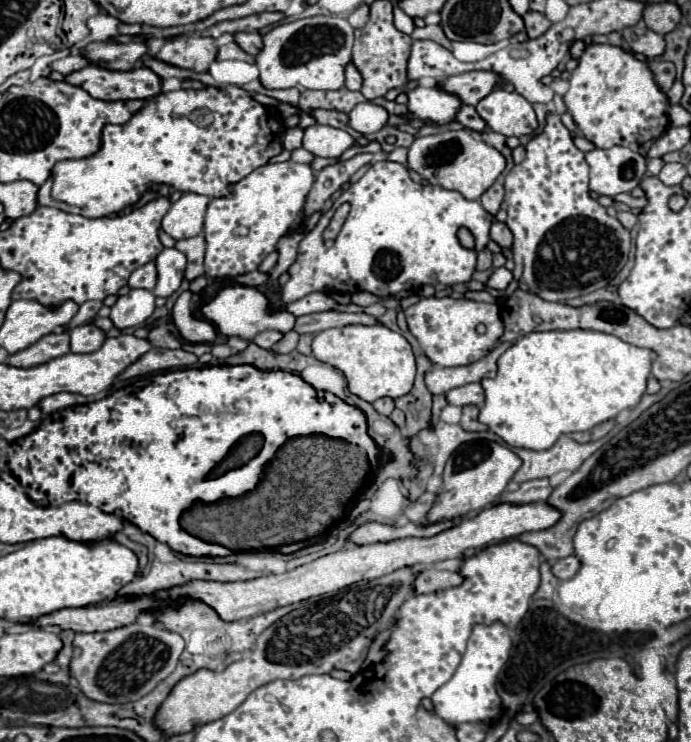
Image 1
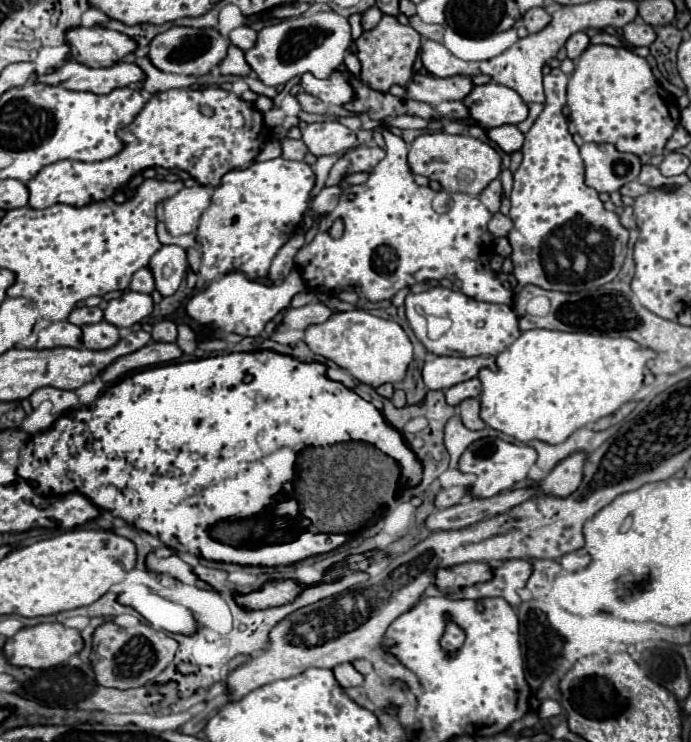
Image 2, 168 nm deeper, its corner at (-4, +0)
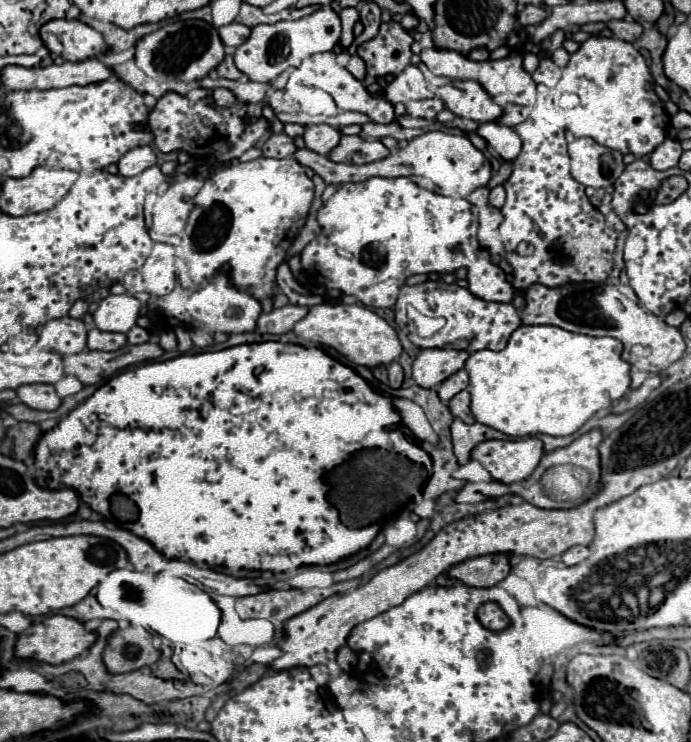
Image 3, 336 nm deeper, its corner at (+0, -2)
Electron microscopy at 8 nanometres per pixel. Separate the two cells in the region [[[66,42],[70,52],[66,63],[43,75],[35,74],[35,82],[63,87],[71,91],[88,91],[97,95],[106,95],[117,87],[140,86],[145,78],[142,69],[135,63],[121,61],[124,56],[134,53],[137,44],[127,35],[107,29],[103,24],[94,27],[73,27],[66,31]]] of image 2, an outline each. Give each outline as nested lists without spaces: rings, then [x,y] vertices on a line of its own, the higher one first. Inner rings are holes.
[[[103,24],[94,27],[73,27],[66,31],[70,52],[68,59],[86,67],[110,67],[124,56],[134,53],[137,44],[127,35],[107,29]]]
[[[67,59],[56,70],[43,75],[35,74],[33,80],[71,91],[106,95],[117,87],[140,86],[144,78],[144,72],[135,63],[118,61],[110,67],[93,68]]]

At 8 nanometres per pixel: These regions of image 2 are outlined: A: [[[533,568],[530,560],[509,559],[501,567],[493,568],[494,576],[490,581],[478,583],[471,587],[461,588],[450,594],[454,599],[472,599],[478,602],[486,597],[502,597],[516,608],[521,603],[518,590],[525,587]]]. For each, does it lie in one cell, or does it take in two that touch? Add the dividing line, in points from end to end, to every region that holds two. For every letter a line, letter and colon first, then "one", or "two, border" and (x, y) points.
A: one

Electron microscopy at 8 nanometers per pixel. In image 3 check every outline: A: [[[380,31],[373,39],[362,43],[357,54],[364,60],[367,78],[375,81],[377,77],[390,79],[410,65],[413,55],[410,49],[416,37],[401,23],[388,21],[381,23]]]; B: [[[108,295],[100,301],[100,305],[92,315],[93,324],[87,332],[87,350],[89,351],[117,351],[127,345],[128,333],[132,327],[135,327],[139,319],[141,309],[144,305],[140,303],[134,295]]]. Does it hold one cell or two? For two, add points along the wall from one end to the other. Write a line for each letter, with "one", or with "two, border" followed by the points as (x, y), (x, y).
A: one
B: two, border (92, 326), (95, 325), (101, 330), (122, 332), (124, 334)

